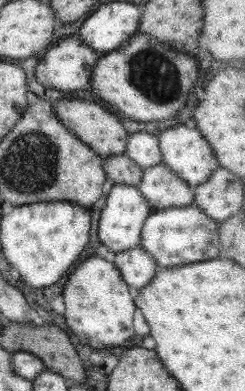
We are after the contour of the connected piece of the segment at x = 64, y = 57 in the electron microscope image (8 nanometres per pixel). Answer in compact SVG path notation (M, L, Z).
M67 37L51 47L35 65L37 83L57 91L89 89L91 69L100 58L99 53L87 49L79 39Z

